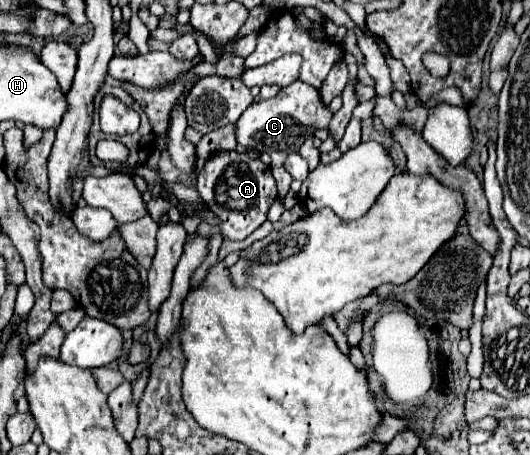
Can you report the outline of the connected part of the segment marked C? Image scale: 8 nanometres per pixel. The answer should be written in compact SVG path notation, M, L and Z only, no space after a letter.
M294 81L288 87L282 87L276 97L266 101L256 101L248 107L236 125L238 145L254 147L272 157L276 169L284 169L284 163L290 153L296 153L306 139L312 139L318 129L328 129L332 119L332 111L324 105L320 91L316 87L308 87L304 81Z

